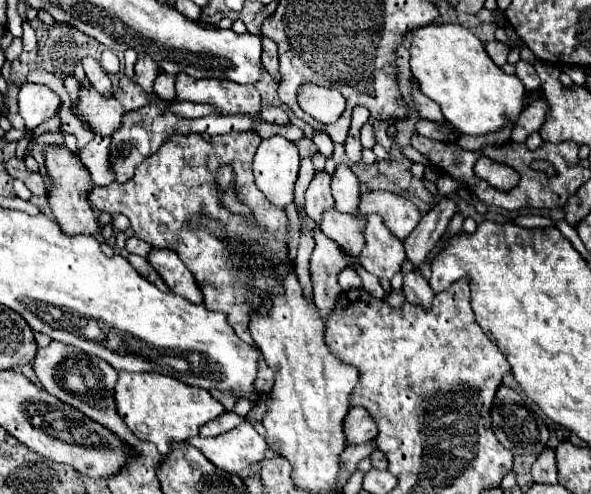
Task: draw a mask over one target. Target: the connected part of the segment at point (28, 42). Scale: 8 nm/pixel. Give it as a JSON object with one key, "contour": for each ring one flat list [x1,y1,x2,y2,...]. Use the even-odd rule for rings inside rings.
{"contour":[[23,20,23,50,29,52,35,48,35,30,31,28,29,20]]}

